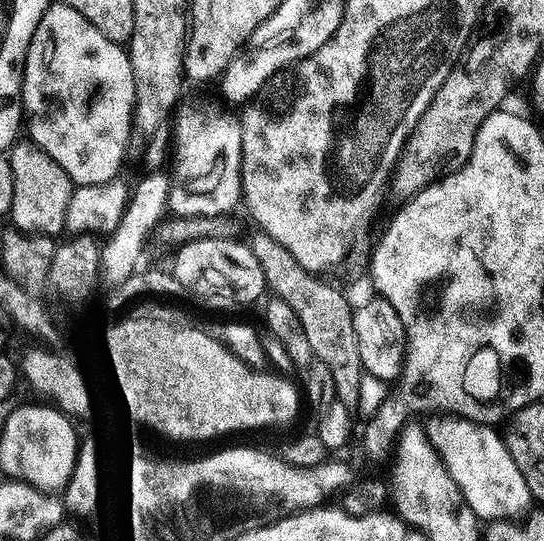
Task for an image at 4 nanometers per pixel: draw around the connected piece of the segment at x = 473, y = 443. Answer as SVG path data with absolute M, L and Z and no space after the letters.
M452 414L442 415L441 418L431 427L435 447L451 478L455 478L459 490L465 494L465 501L469 503L471 510L485 522L513 518L515 502L512 499L522 491L525 479L517 471L502 433L497 433L496 427L482 426L474 420Z

